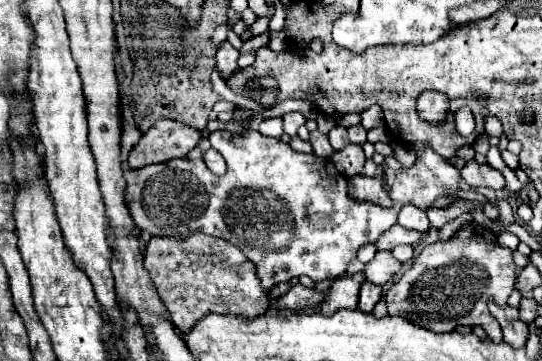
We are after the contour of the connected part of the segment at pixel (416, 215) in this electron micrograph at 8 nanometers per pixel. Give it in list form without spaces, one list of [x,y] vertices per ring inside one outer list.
[[[404,205],[404,209],[400,209],[398,223],[406,229],[414,229],[420,233],[426,233],[430,229],[430,221],[426,217],[426,211],[418,209],[414,205]]]

